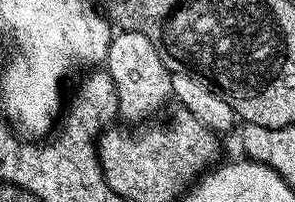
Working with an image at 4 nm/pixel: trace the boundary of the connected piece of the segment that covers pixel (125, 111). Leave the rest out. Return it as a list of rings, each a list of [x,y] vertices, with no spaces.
[[[118,30],[109,46],[105,63],[119,97],[117,114],[126,124],[144,124],[150,117],[156,116],[153,114],[157,110],[160,112],[166,106],[165,98],[168,100],[173,94],[173,76],[163,65],[159,53],[155,53],[155,45],[151,45],[143,33]]]

